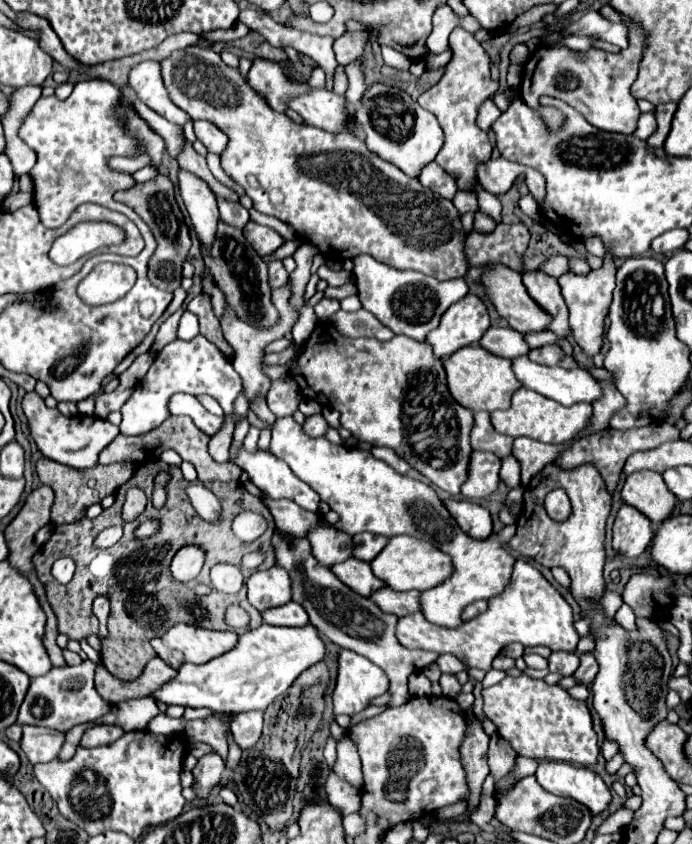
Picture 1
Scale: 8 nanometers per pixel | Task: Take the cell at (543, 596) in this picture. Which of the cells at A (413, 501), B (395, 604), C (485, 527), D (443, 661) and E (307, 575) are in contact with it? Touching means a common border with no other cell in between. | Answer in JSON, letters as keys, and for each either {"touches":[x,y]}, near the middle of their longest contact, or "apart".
{"A":{"touches":[439,626]},"B":{"touches":[409,614]},"C":"apart","D":{"touches":[456,657]},"E":{"touches":[410,647]}}

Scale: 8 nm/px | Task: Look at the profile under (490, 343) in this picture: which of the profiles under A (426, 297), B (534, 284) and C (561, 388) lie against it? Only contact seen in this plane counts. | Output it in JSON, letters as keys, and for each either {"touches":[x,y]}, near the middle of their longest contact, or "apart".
{"A":"apart","B":"apart","C":{"touches":[519,356]}}

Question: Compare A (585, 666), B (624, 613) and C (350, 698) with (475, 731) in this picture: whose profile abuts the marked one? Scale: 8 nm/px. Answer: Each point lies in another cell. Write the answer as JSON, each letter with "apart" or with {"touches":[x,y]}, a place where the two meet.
{"A":"apart","B":"apart","C":"apart"}

